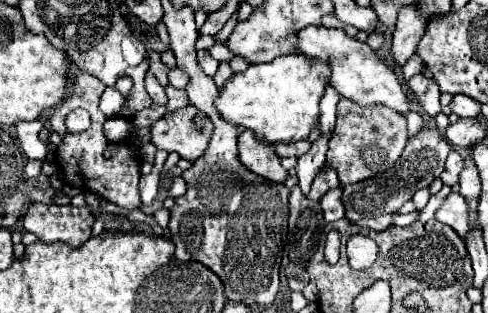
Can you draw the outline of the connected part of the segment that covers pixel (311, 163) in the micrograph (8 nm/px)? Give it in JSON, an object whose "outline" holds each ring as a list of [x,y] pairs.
{"outline":[[[320,135],[308,153],[304,153],[302,157],[298,157],[298,165],[296,165],[296,173],[298,173],[298,187],[302,189],[304,195],[308,195],[312,179],[318,175],[320,167],[326,163],[326,149],[328,149],[328,139],[326,135]]]}

